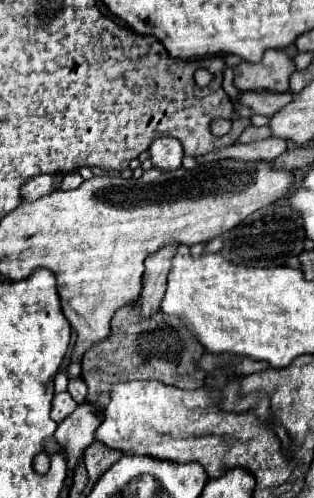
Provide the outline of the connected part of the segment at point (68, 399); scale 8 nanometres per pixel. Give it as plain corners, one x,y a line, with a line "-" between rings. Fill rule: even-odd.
62,392
62,394
56,394
54,400
52,400
52,420
56,424
60,424
78,404
74,402
74,398
68,394
68,392

